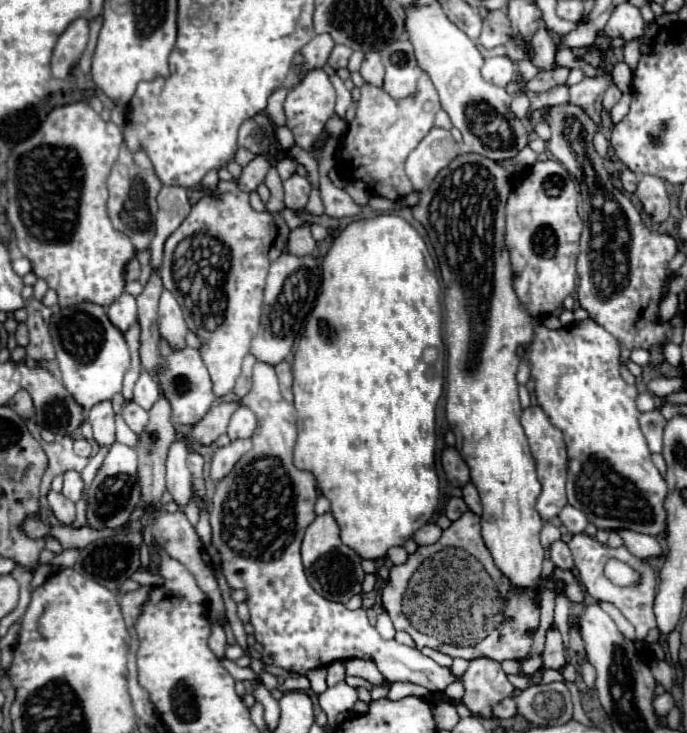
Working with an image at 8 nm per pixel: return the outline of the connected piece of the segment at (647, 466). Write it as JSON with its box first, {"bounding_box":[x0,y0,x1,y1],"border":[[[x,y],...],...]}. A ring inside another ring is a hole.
{"bounding_box":[520,320,668,536],"border":[[[592,320],[578,322],[578,326],[548,330],[536,328],[536,338],[528,352],[520,350],[530,362],[532,378],[536,380],[538,404],[550,416],[550,422],[562,430],[568,450],[568,504],[582,510],[588,520],[602,530],[634,530],[640,534],[662,536],[666,532],[664,500],[668,486],[652,464],[652,454],[646,446],[646,438],[640,430],[636,408],[638,390],[628,386],[620,376],[620,344],[618,340]]]}

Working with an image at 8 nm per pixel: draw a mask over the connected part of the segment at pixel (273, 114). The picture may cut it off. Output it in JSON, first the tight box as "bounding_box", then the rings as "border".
{"bounding_box":[266,88,288,126],"border":[[[280,88],[280,90],[276,90],[276,92],[270,96],[270,100],[268,100],[266,112],[268,112],[268,116],[272,118],[272,122],[274,122],[276,126],[284,126],[284,124],[286,124],[286,116],[284,116],[284,108],[282,108],[282,104],[284,104],[284,100],[286,100],[286,94],[288,94],[288,90],[286,90],[286,88]]]}

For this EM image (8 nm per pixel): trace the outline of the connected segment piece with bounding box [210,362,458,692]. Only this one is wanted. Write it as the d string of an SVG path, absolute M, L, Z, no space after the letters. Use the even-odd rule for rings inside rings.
M256 362L252 380L254 386L242 398L242 404L248 406L258 416L258 430L252 436L254 446L238 460L234 470L226 478L222 478L222 482L218 482L212 498L210 524L212 524L212 544L216 546L218 556L222 560L222 572L228 580L228 586L242 588L248 592L246 604L250 608L254 638L264 646L262 662L304 674L312 668L322 668L338 660L366 658L372 660L384 674L384 678L390 682L412 682L428 688L430 692L444 690L448 684L458 680L450 668L436 664L432 658L424 656L416 648L398 644L396 640L380 638L380 634L368 622L368 616L362 608L348 610L344 604L330 602L308 584L300 560L300 544L304 530L316 518L314 514L314 502L318 496L316 480L310 472L298 470L292 464L292 452L296 444L296 410L290 402L282 398L274 366L266 362Z

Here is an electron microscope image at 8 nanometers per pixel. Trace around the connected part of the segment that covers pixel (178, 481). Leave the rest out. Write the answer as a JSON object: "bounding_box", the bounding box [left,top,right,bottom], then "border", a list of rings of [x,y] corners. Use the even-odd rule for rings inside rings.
{"bounding_box":[166,440,192,506],"border":[[[178,440],[172,442],[166,458],[166,488],[180,506],[186,506],[192,498],[192,474],[188,470],[186,458],[186,446]]]}

